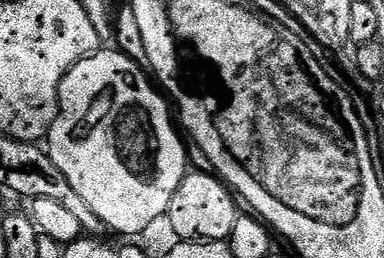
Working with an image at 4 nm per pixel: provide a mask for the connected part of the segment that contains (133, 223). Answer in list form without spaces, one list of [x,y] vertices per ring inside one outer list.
[[[122,51],[98,52],[102,53],[91,52],[83,57],[64,75],[58,92],[58,114],[48,134],[48,152],[64,179],[100,215],[107,230],[115,229],[126,236],[123,238],[134,239],[153,221],[161,217],[163,220],[169,214],[172,195],[176,195],[188,172],[186,149],[178,138],[179,130],[167,98],[155,88],[149,76],[142,74],[143,66]]]

